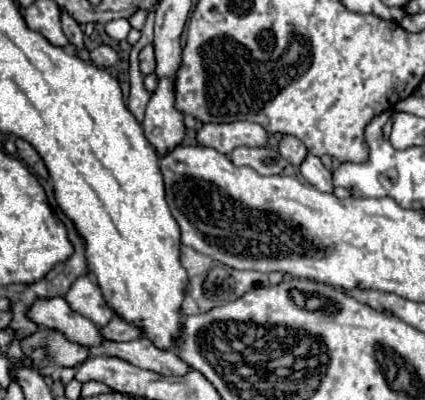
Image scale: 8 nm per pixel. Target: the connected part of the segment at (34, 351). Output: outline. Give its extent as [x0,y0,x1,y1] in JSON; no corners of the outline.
[21,328,89,376]

